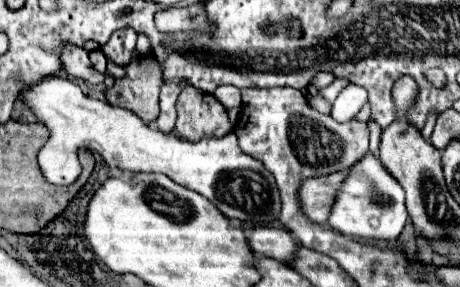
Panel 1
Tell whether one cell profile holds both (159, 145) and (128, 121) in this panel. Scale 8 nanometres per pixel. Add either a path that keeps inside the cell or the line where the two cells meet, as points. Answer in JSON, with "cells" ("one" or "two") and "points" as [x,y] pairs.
{"cells":"one","points":[[143,137]]}

